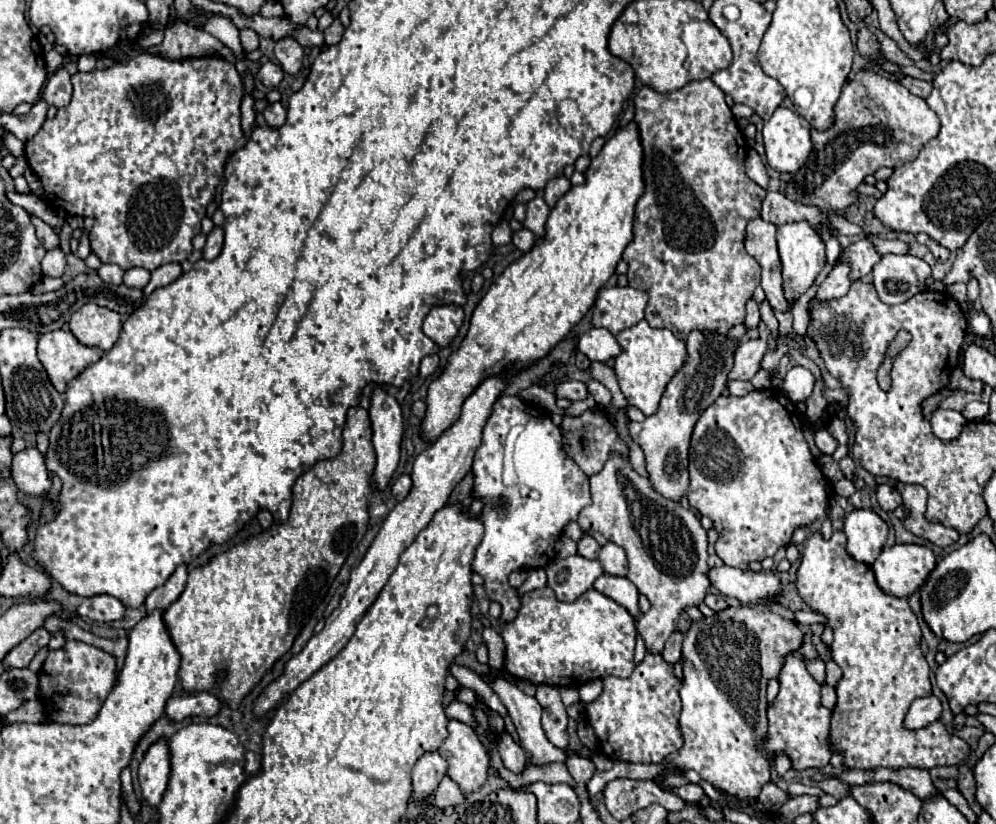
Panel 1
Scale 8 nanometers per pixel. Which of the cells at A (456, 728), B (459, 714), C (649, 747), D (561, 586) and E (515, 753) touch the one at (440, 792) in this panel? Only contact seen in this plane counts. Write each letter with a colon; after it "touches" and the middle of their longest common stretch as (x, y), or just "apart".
A: touches (455, 783)
B: apart
C: apart
D: apart
E: apart

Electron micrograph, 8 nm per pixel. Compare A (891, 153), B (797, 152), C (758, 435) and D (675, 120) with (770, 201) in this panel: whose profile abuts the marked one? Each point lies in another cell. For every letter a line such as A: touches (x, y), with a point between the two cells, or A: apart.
A: touches (804, 204)
B: apart
C: apart
D: touches (761, 204)

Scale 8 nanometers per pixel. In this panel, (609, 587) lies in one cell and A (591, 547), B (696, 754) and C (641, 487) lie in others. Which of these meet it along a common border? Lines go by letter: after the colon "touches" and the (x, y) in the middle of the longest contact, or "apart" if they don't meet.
A: apart
B: apart
C: touches (633, 584)

